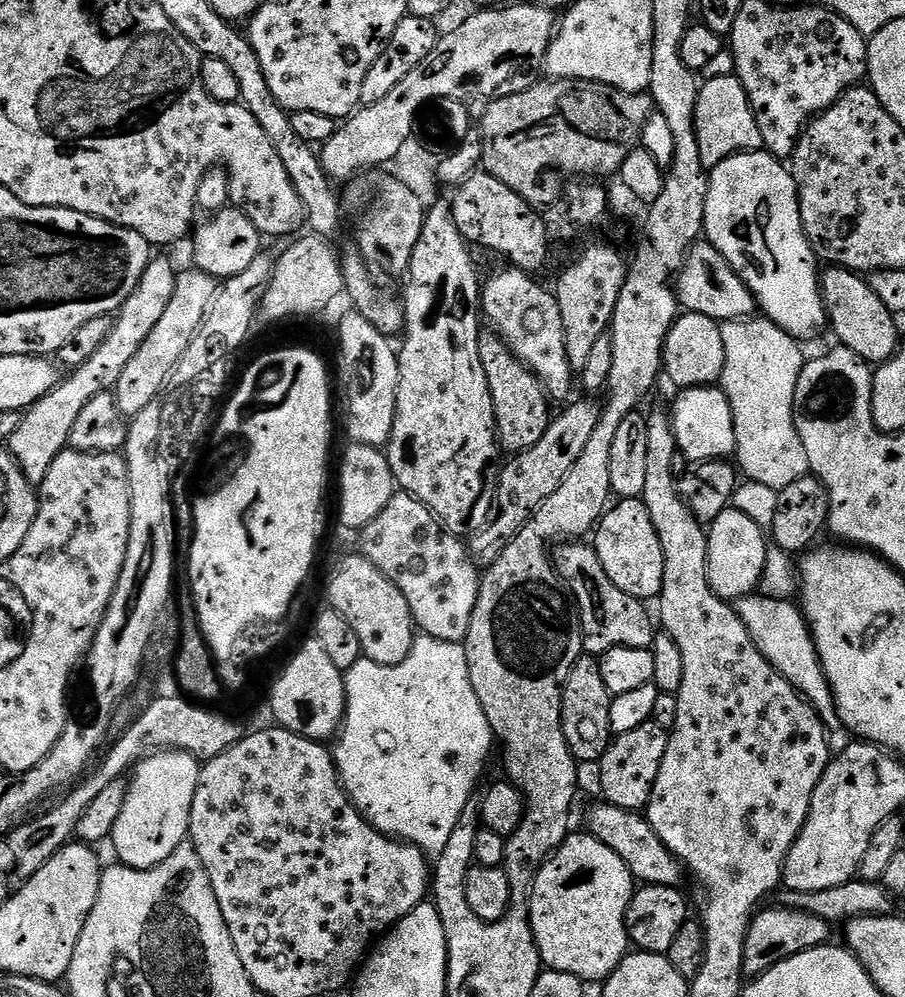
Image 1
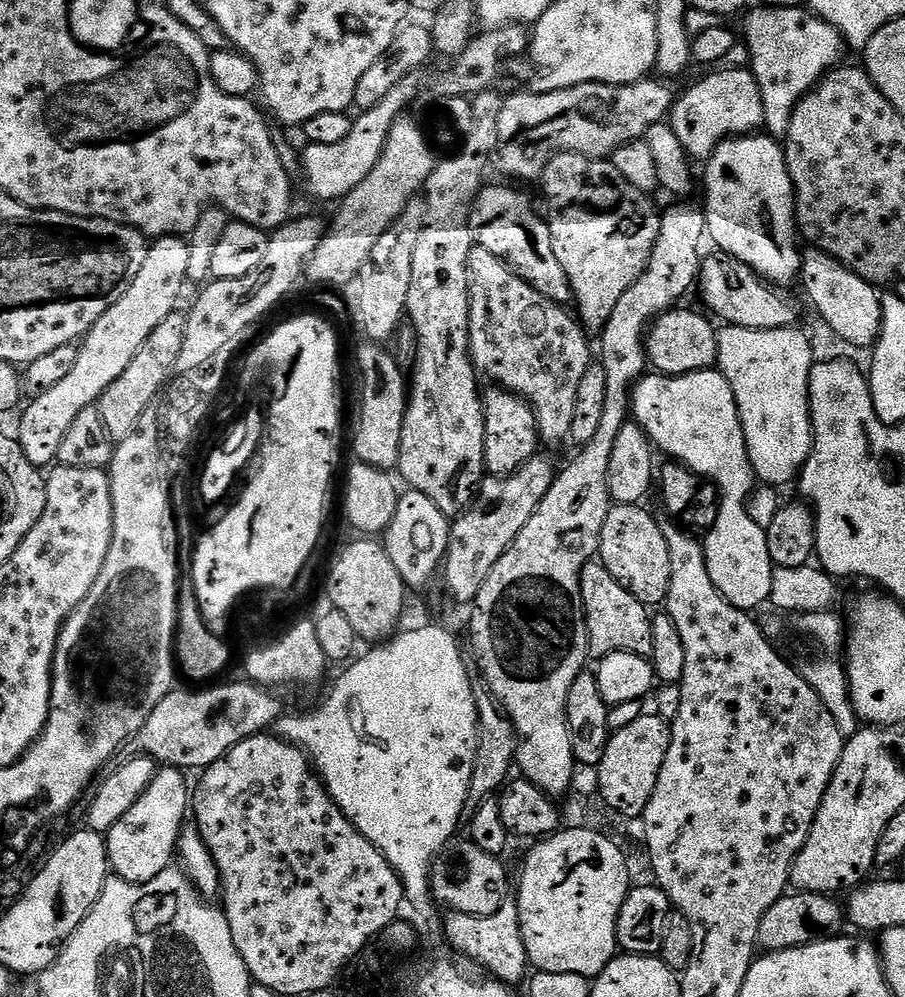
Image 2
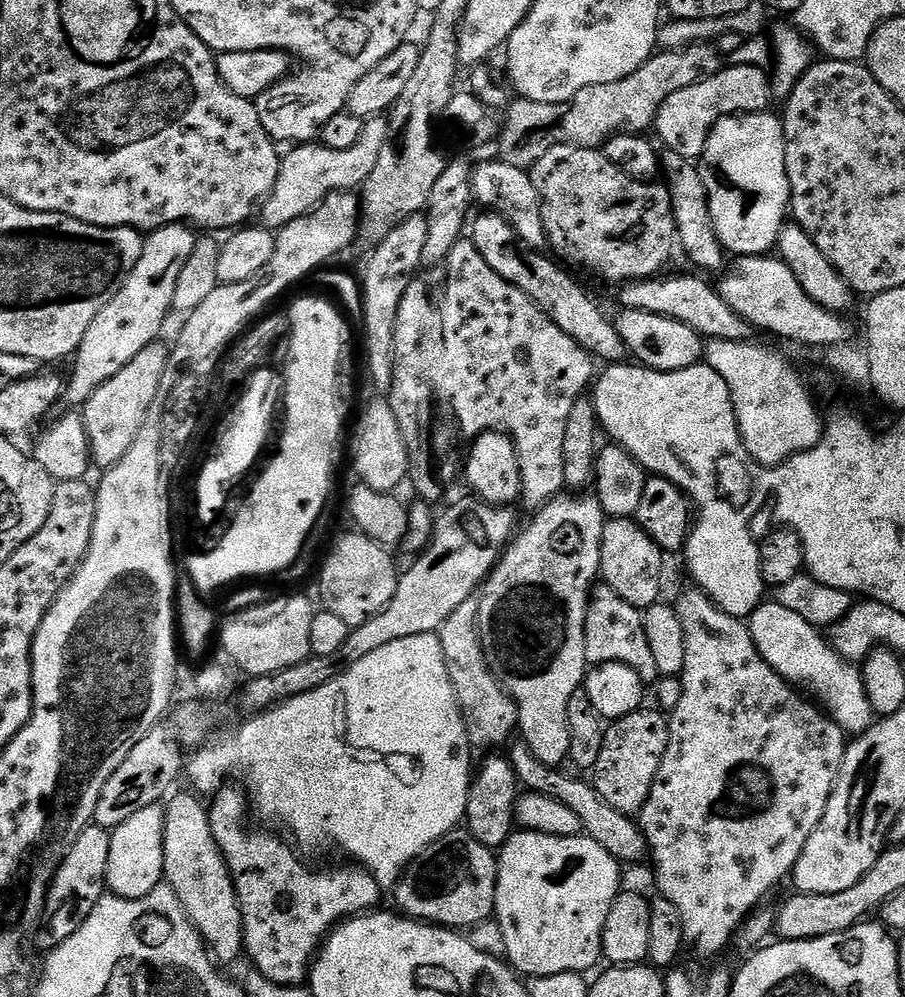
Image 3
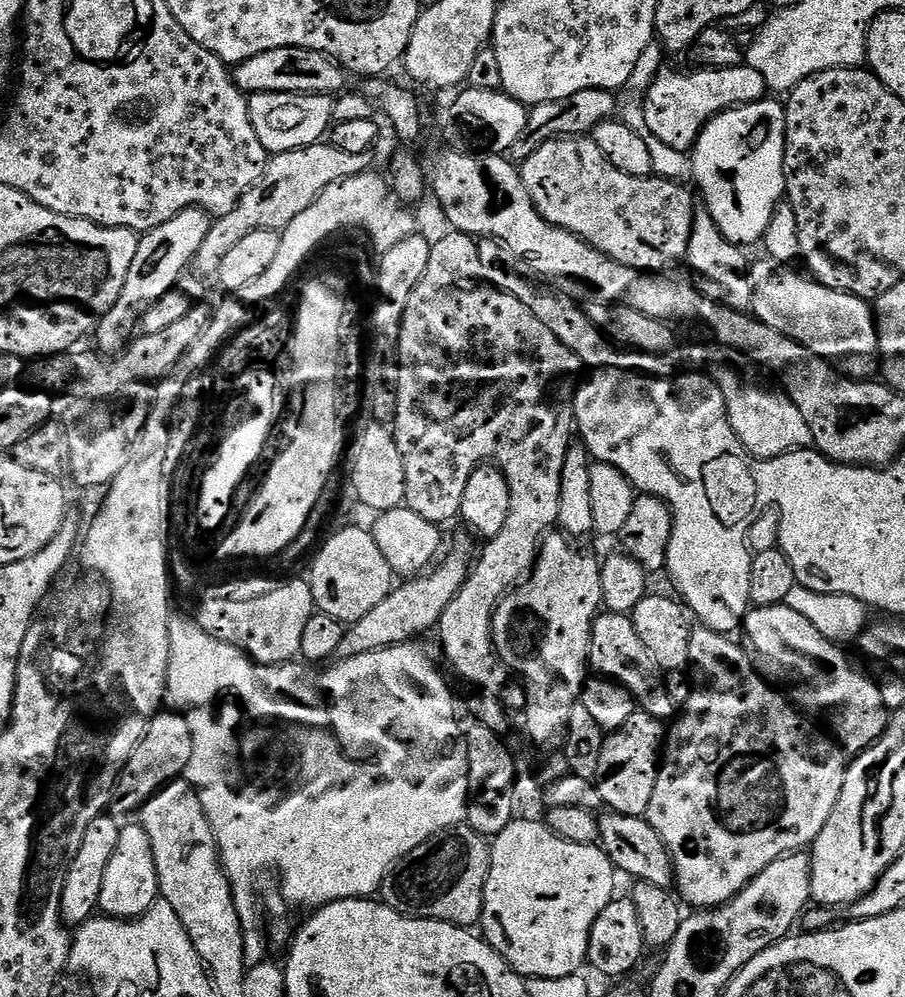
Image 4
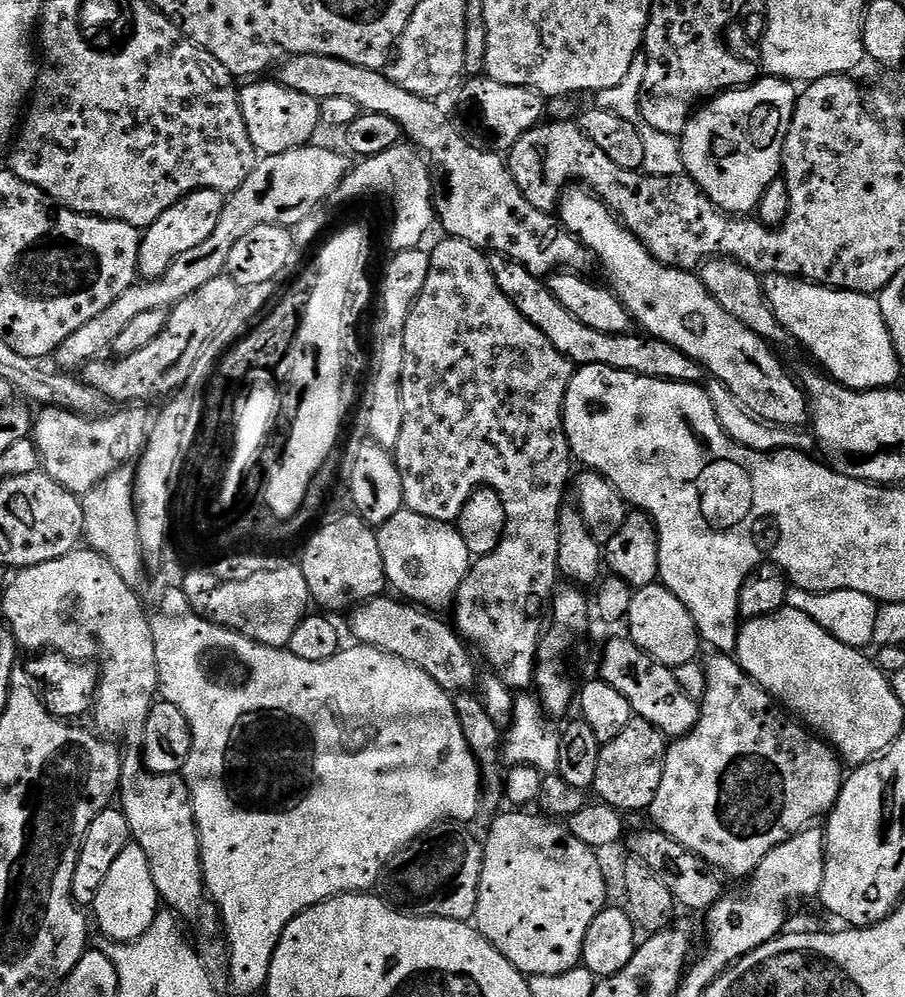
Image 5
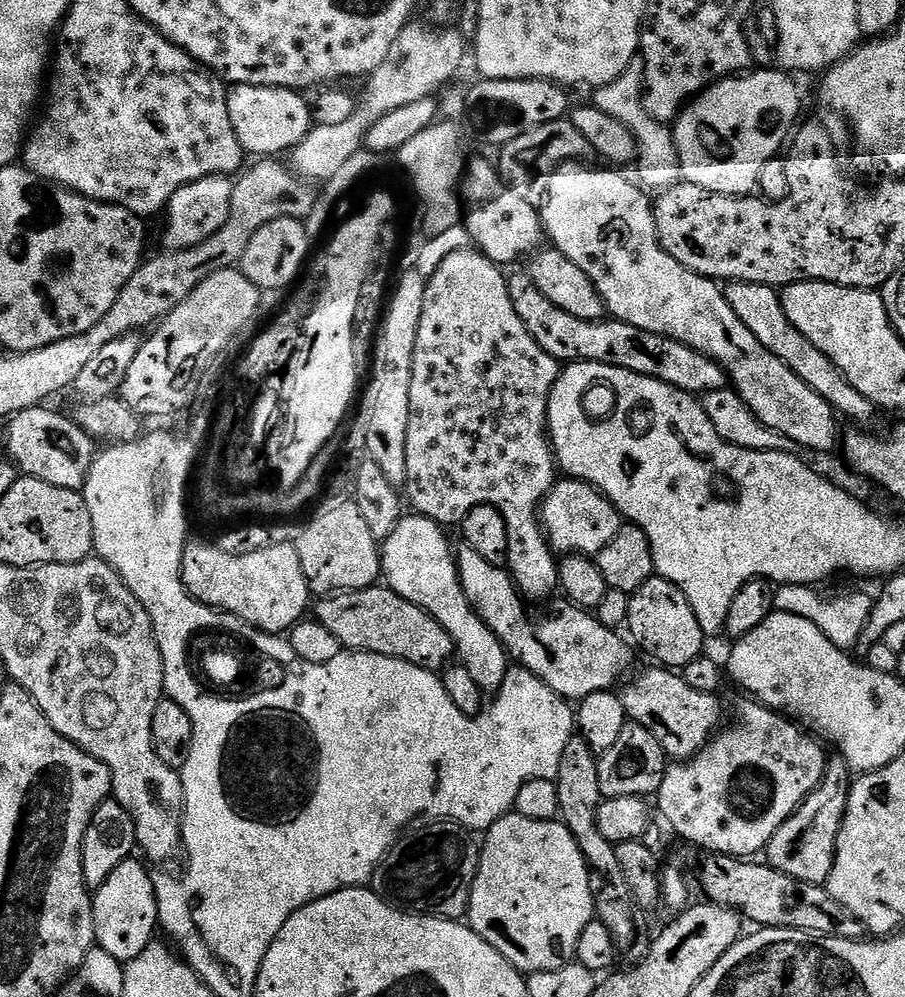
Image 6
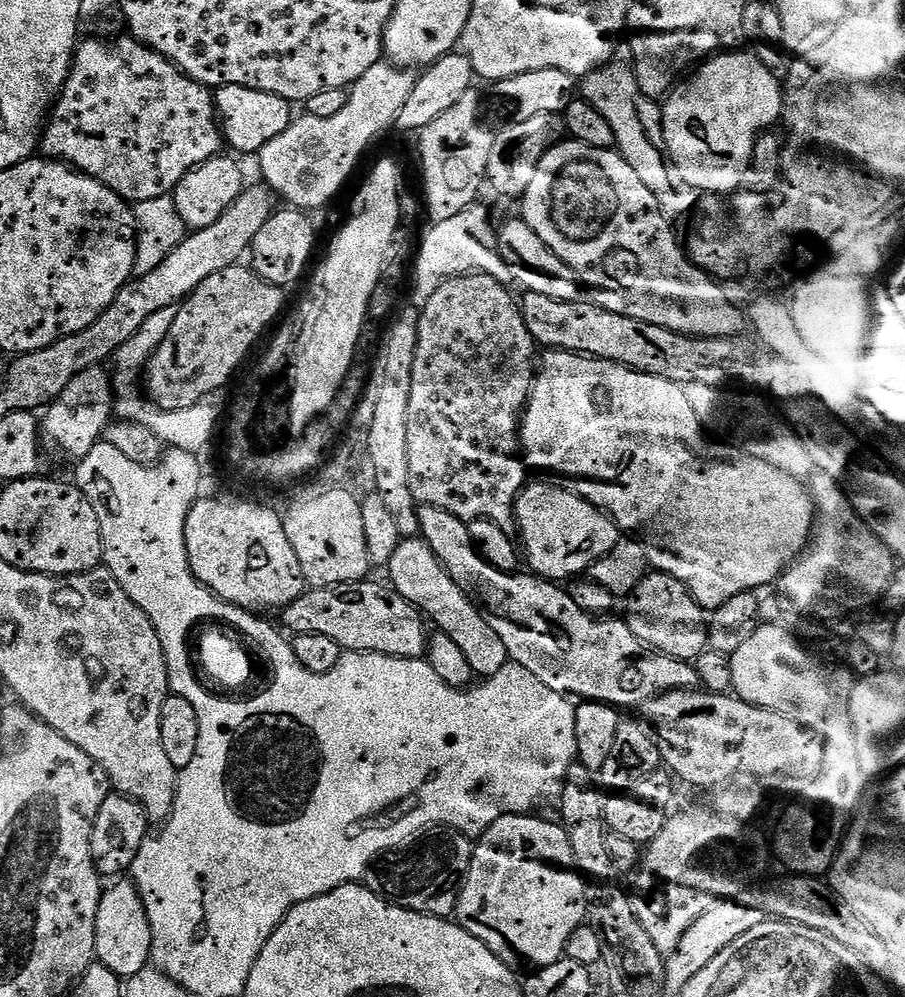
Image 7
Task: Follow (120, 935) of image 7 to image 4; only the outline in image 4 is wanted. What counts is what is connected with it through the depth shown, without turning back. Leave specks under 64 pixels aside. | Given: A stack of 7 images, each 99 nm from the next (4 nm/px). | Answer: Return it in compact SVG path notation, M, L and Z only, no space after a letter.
M128 822L123 825L118 834L118 847L106 866L106 875L102 877L102 894L100 895L99 911L103 915L118 920L134 920L137 916L146 914L150 906L160 896L158 886L158 870L154 870L154 850L150 850L150 834L138 822Z

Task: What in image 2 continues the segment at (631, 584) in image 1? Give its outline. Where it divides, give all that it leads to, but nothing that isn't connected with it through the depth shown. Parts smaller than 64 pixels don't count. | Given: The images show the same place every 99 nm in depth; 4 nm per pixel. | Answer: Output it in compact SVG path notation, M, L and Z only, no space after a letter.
M613 505L603 523L598 558L604 569L623 589L645 607L654 608L667 599L670 584L669 546L660 522L641 505Z

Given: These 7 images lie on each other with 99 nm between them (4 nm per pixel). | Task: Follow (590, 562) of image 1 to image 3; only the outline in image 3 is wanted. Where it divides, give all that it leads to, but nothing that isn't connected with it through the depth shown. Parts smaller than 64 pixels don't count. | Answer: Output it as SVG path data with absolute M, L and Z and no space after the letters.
M603 582L597 583L588 597L584 645L589 665L618 662L622 666L630 666L630 670L637 672L646 682L655 681L660 676L658 666L654 666L650 642L646 639L643 611L630 605L617 591Z

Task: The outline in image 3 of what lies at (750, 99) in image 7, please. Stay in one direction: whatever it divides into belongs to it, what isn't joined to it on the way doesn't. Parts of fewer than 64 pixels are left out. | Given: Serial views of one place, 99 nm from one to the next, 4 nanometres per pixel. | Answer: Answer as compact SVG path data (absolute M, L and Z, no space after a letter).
M771 111L750 112L719 120L698 161L720 245L729 253L736 252L737 257L771 253L790 212L784 125L779 115L772 115Z

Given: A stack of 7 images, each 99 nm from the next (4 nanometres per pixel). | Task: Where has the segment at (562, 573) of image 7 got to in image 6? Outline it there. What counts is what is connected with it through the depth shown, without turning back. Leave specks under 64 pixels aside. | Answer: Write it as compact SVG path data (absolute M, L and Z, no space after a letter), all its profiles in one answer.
M571 478L557 479L540 506L538 519L553 553L589 558L597 556L602 546L614 539L622 523L620 511L594 485Z

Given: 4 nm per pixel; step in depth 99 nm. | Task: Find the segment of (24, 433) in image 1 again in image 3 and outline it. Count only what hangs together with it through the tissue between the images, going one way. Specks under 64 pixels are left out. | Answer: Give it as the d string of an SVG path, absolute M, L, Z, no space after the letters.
M185 223L167 224L165 228L147 233L134 270L121 284L114 299L104 307L102 314L90 322L86 335L75 350L76 365L72 368L72 377L67 377L63 394L63 399L72 403L69 405L83 406L94 390L102 386L102 382L110 382L110 378L130 366L130 362L134 362L134 357L142 354L146 346L161 339L160 331L172 312L178 274L182 274L182 266L186 266L186 258L190 258L197 239L197 233Z

